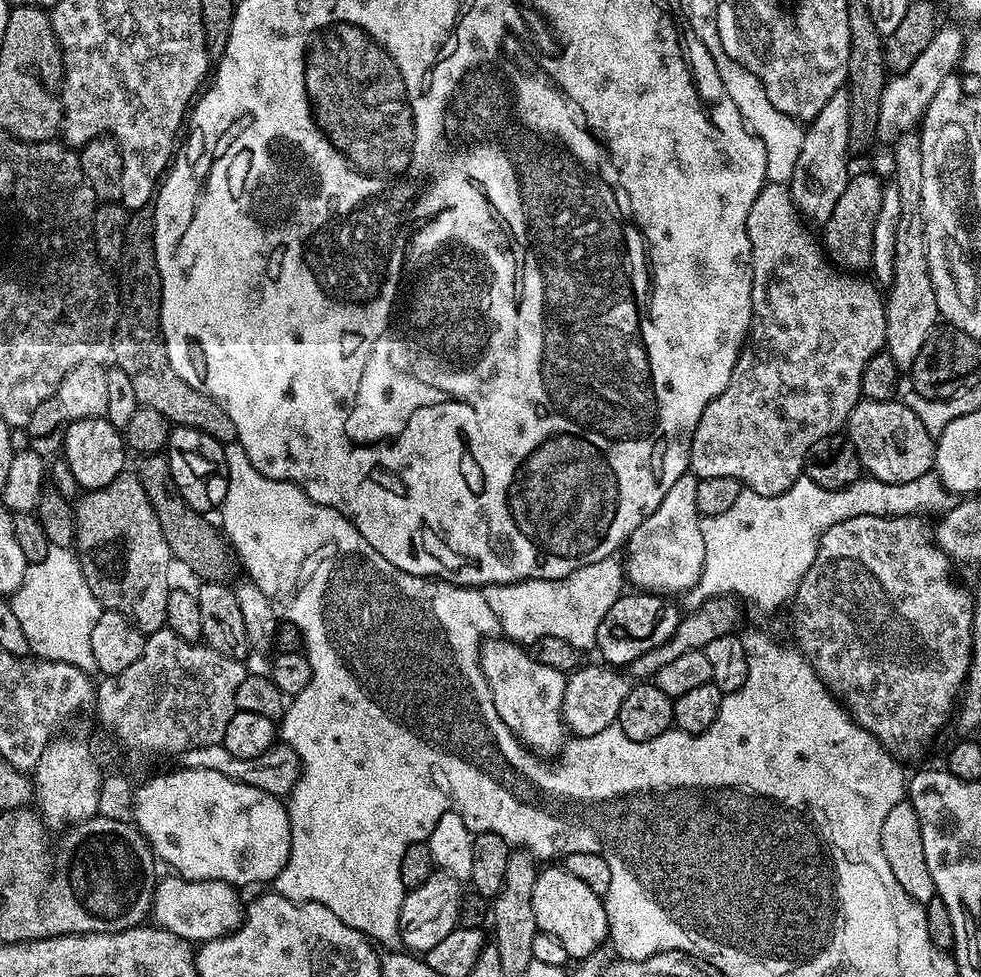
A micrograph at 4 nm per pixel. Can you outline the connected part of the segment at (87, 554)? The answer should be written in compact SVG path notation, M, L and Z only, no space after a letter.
M125 470L110 486L85 491L74 507L74 551L101 609L122 614L145 634L165 627L166 598L170 591L168 571L174 565L174 557L170 546L166 546L162 526L158 526L158 514L154 514L154 506L150 506L150 498L146 498L146 490L142 490L135 471Z

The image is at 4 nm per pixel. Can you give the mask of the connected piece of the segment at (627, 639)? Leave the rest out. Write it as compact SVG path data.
M636 590L629 594L622 594L614 606L602 618L602 626L598 626L595 651L600 651L599 659L609 666L631 666L634 658L642 658L642 654L649 653L658 646L662 646L678 630L682 619L671 599L660 594L653 594L643 590Z

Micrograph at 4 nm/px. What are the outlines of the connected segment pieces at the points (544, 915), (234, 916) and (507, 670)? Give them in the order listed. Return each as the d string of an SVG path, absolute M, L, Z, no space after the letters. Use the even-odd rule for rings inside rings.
M544 866L537 871L532 901L537 929L558 938L573 961L584 960L592 952L605 947L610 915L605 901L563 866Z
M168 874L156 885L152 899L151 919L170 934L189 942L216 940L240 927L242 904L233 885L217 880L186 880L183 876Z
M489 638L480 649L480 664L489 683L498 715L513 734L540 758L563 753L566 729L562 698L566 694L565 673L534 662L531 651L507 638Z

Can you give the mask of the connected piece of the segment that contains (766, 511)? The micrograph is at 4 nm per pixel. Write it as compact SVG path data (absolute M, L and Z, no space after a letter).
M934 474L901 484L861 478L844 488L834 489L801 478L777 496L742 490L738 502L726 514L701 519L704 565L698 582L686 593L686 600L692 606L699 606L708 600L741 596L744 600L753 600L762 611L772 612L795 597L806 570L810 570L818 554L820 536L830 526L865 514L940 514L942 504L948 504L948 489Z

